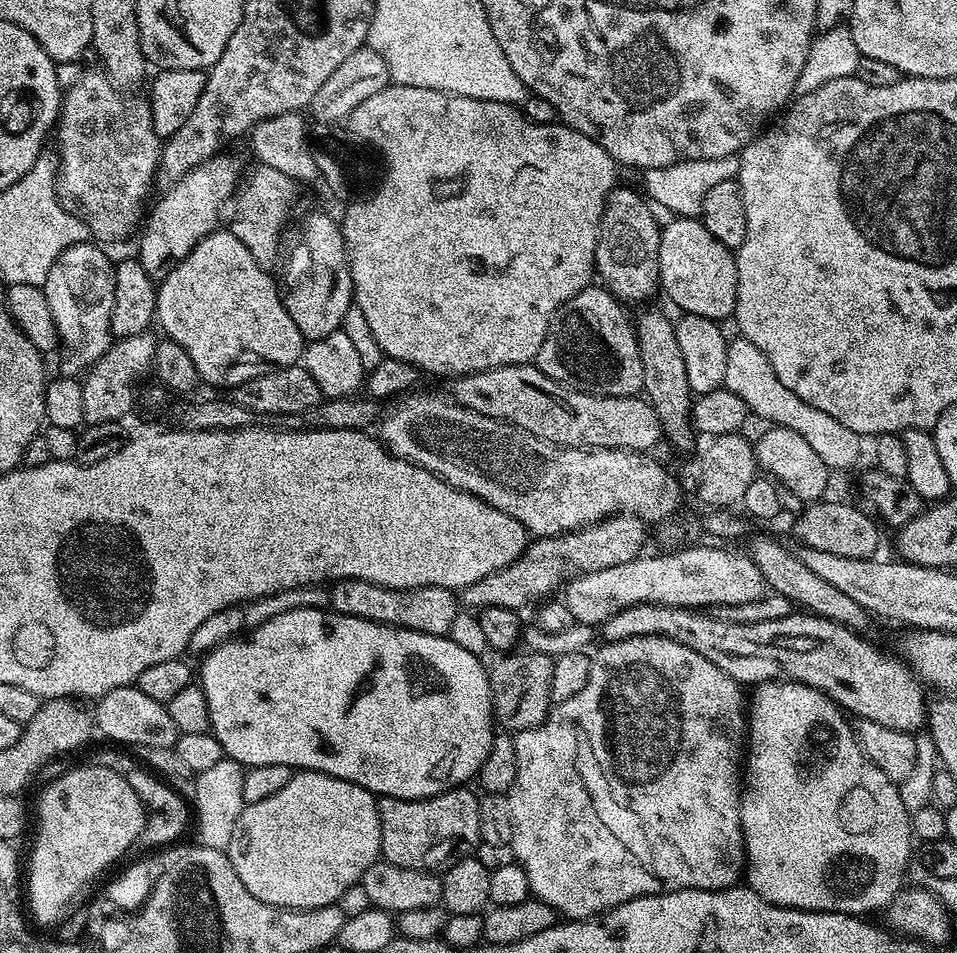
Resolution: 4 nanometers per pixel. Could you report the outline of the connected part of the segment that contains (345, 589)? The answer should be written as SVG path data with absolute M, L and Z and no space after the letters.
M338 580L331 585L328 600L331 611L343 616L362 618L379 624L391 624L393 628L408 628L411 632L421 632L431 636L447 636L458 611L458 596L453 589L442 586L422 586L421 588L383 588L365 580Z

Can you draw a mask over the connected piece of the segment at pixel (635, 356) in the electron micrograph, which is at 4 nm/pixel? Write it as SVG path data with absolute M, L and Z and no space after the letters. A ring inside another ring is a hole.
M603 286L583 288L552 316L550 326L546 330L546 338L542 342L542 350L538 350L534 361L536 367L542 370L542 374L554 378L554 382L579 392L588 392L592 396L640 396L644 391L642 358L636 341L633 317L631 315L628 317L624 311L625 305L607 288Z

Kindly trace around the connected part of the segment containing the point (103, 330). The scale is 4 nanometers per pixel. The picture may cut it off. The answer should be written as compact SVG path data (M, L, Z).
M85 242L67 248L56 259L54 266L50 266L50 274L46 274L46 282L42 285L50 314L54 318L59 343L63 347L65 344L81 360L61 362L59 371L66 376L83 373L86 366L95 364L98 357L106 354L106 350L114 342L111 310L114 307L116 270L114 260L95 246L100 247Z

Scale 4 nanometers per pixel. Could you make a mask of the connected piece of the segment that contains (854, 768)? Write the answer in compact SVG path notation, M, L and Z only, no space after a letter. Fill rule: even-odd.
M783 678L755 685L753 692L756 693L750 696L750 707L746 712L746 779L743 781L740 797L740 825L744 831L747 887L756 891L768 904L797 908L803 912L847 912L849 916L860 916L868 914L864 912L876 912L879 908L880 911L887 909L888 903L905 887L906 877L910 872L910 861L914 856L912 818L902 802L898 784L865 756L853 725L850 722L848 725L849 717L845 709L835 704L826 693L799 684L796 680Z

